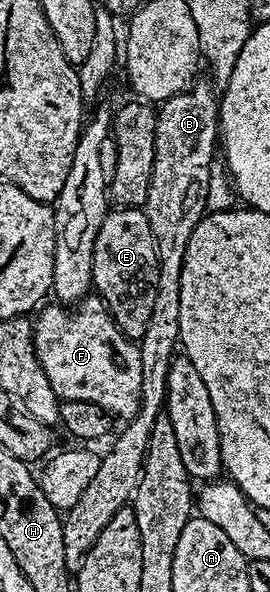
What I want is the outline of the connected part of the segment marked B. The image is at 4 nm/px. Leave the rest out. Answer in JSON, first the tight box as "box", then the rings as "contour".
{"box":[63,83,221,571],"contour":[[[195,83],[191,88],[184,90],[183,93],[177,94],[173,98],[162,102],[158,106],[157,114],[155,116],[155,155],[153,159],[153,171],[151,172],[151,182],[149,183],[149,191],[147,192],[147,199],[145,202],[145,212],[148,217],[150,230],[153,231],[153,239],[157,243],[157,255],[159,256],[159,282],[157,283],[157,299],[153,299],[153,313],[149,316],[149,325],[145,328],[145,333],[142,338],[137,341],[139,347],[139,354],[141,355],[141,403],[139,410],[135,417],[130,418],[126,422],[127,425],[119,434],[114,434],[115,442],[111,445],[111,453],[103,453],[99,458],[99,466],[97,467],[97,475],[93,475],[93,479],[89,483],[89,487],[85,487],[85,491],[81,491],[81,499],[77,499],[77,503],[72,509],[66,510],[63,517],[63,538],[65,539],[65,563],[67,568],[72,571],[77,571],[82,567],[83,560],[87,552],[93,547],[93,543],[97,543],[97,539],[101,535],[101,531],[105,531],[105,527],[109,523],[109,519],[113,519],[113,515],[117,515],[119,509],[124,508],[132,500],[135,492],[138,489],[139,480],[142,478],[143,464],[146,463],[146,451],[149,447],[150,435],[153,432],[153,425],[157,420],[157,415],[164,412],[167,403],[167,384],[169,383],[169,367],[171,366],[171,358],[176,356],[177,350],[180,348],[179,332],[181,331],[181,275],[183,271],[183,264],[185,263],[185,253],[189,247],[189,241],[193,235],[193,231],[197,227],[197,223],[207,213],[207,196],[209,195],[209,175],[211,174],[211,166],[216,164],[217,157],[215,157],[215,149],[217,153],[217,142],[221,137],[221,130],[219,127],[219,102],[220,98],[217,96],[217,89],[214,84],[201,85]]]}

